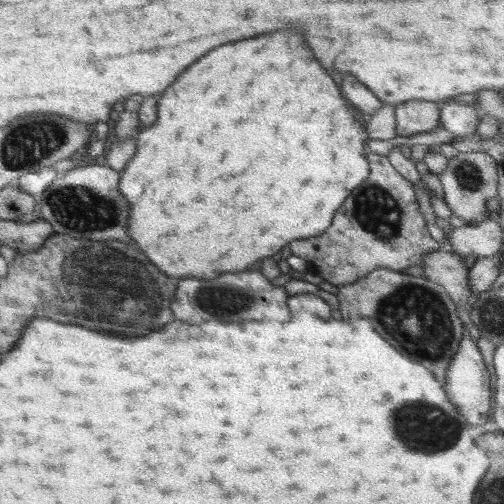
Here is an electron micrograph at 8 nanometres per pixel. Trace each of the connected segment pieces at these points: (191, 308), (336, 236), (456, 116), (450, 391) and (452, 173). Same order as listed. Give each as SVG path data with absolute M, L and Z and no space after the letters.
M228 272L214 280L182 280L182 288L178 288L178 300L173 300L172 307L175 318L190 325L202 324L208 320L226 323L248 320L286 322L290 320L292 313L289 310L288 298L284 286L273 285L260 272Z
M370 151L365 157L370 164L369 176L346 198L344 206L337 211L332 226L322 232L322 235L310 237L308 240L296 240L294 244L289 244L292 255L308 262L312 268L318 270L326 282L336 286L356 282L380 267L402 272L409 266L421 266L424 254L444 248L442 244L432 239L426 228L427 220L414 201L412 183L389 163L387 156Z
M454 100L443 106L439 115L442 128L459 138L472 136L480 123L475 106L458 104Z
M468 333L462 339L461 348L453 356L453 364L449 365L445 376L446 391L448 399L462 412L465 419L471 426L480 426L490 419L489 412L492 412L490 400L492 400L492 384L490 384L490 373L484 365L482 355L476 346L476 341L470 338Z
M460 152L451 159L448 166L439 173L444 187L444 202L450 208L452 215L465 220L468 225L488 220L485 218L489 212L487 202L498 196L498 173L493 157L482 152Z

